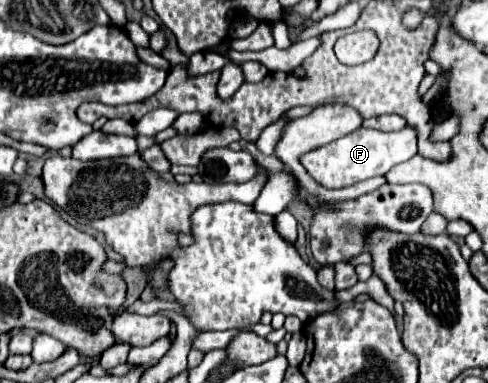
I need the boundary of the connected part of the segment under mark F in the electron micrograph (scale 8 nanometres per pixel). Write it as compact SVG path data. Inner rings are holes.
M358 128L352 134L330 142L328 146L320 146L318 150L310 150L300 156L306 172L324 188L346 188L356 182L368 180L372 176L384 176L392 166L410 160L418 152L416 148L416 132L412 128L402 128L396 132L382 132L372 128Z

